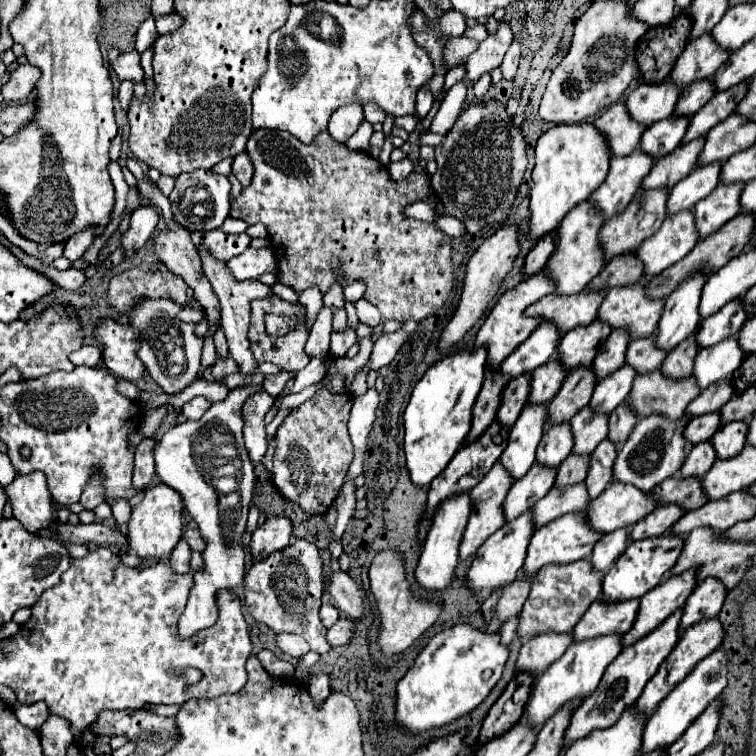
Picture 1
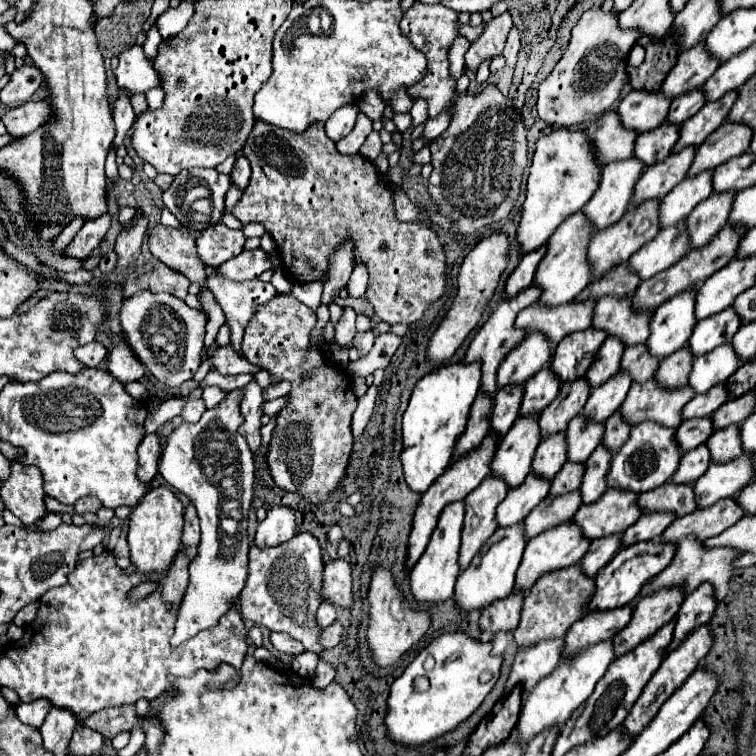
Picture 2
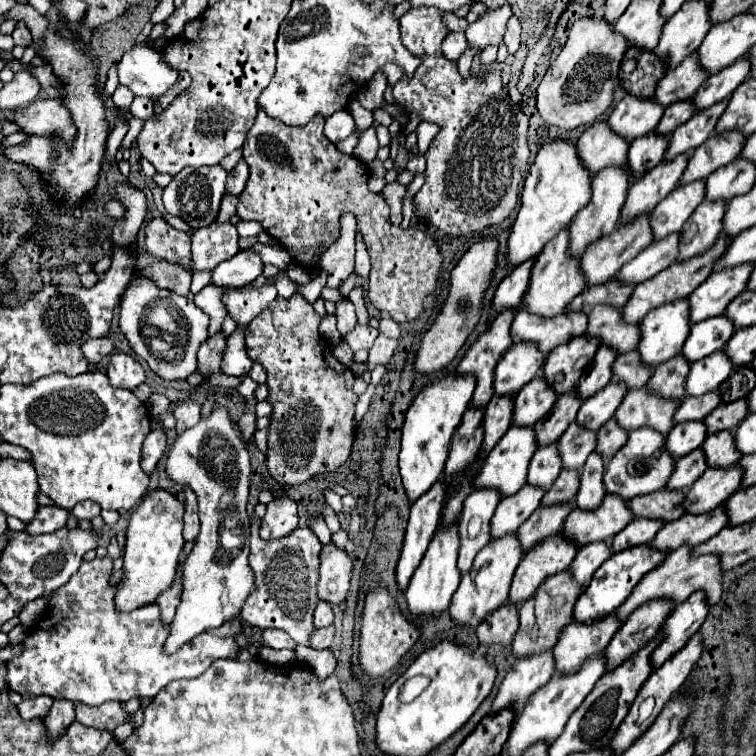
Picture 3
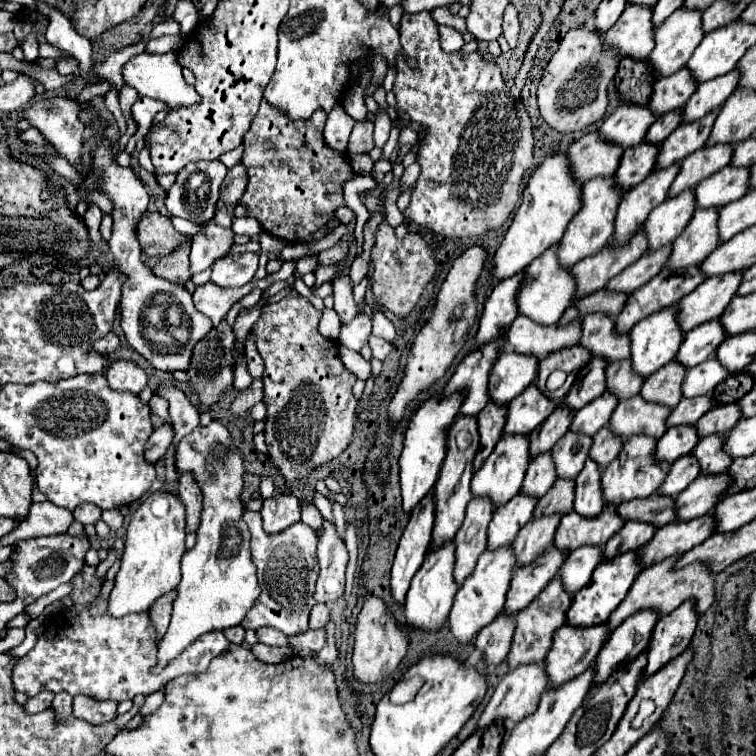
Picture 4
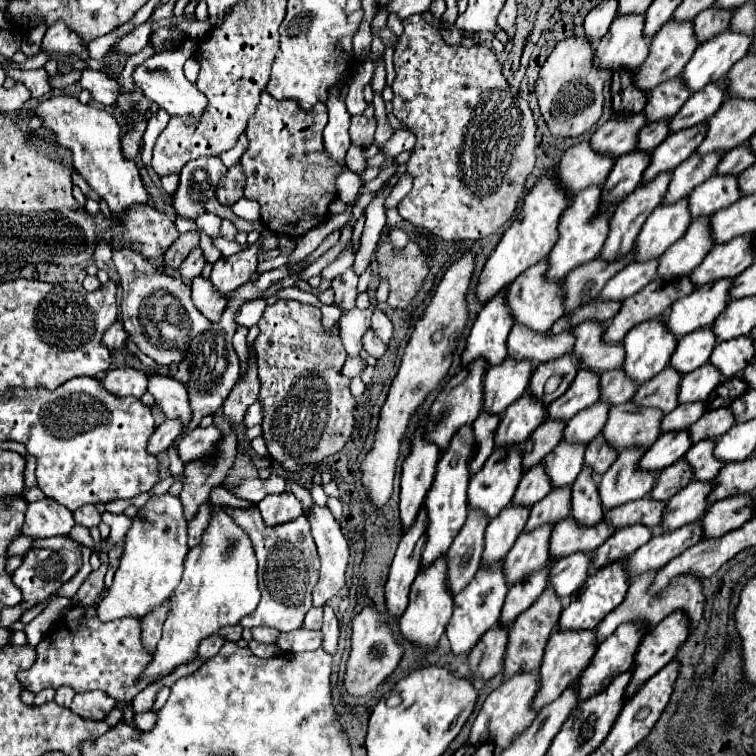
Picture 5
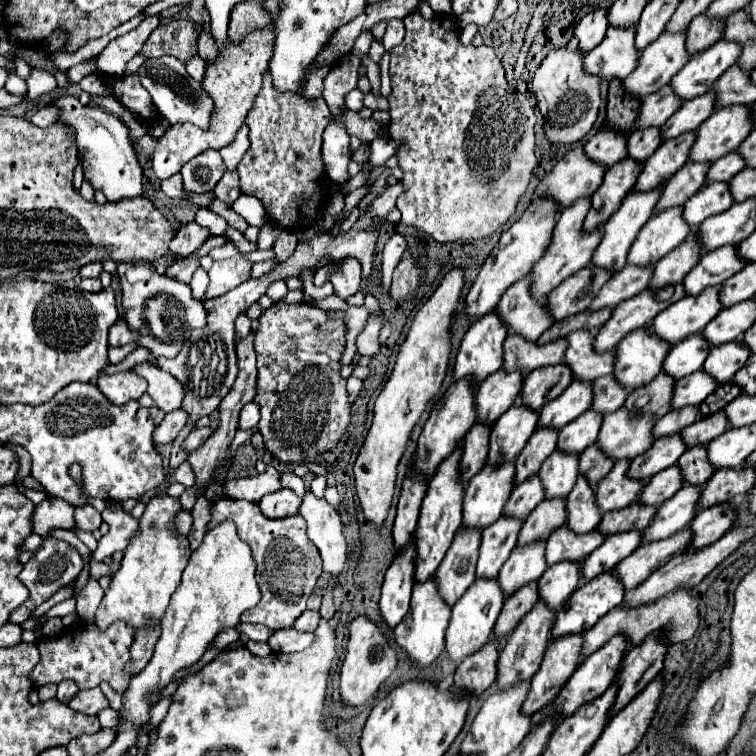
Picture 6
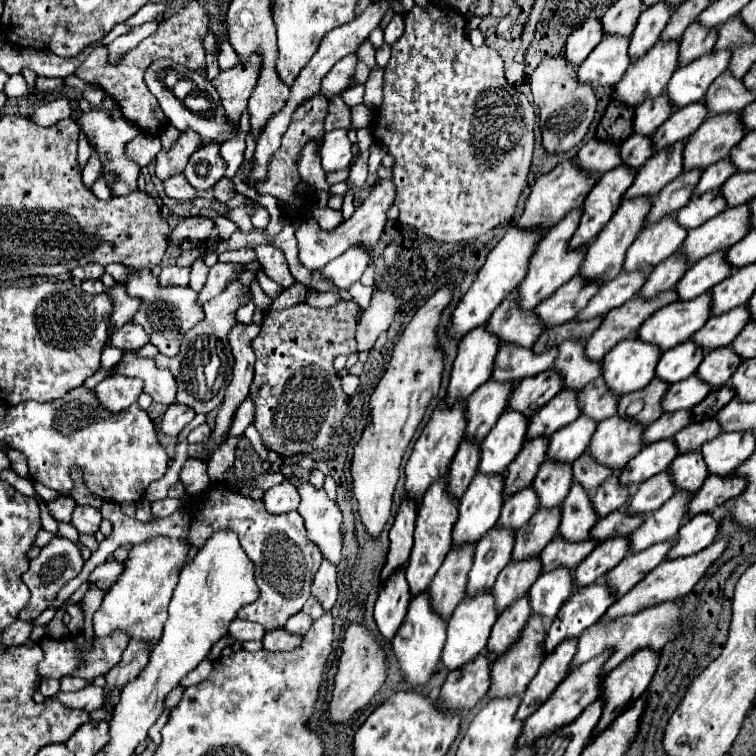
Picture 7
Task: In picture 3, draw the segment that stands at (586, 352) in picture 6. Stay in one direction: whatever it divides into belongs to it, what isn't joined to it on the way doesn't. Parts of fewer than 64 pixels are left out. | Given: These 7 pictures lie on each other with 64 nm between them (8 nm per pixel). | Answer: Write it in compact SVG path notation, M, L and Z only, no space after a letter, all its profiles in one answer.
M598 304L588 314L588 336L600 336L602 344L612 346L618 354L630 352L640 342L640 324L628 324L620 308Z

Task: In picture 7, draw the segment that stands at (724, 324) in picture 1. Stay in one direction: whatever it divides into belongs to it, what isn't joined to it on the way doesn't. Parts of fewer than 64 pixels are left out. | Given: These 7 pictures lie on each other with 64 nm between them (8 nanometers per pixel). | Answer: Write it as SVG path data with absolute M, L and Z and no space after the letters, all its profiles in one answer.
M688 340L684 344L678 344L676 348L666 350L660 356L656 376L666 380L668 384L680 382L698 370L702 358L704 358L704 350L700 350L696 342Z

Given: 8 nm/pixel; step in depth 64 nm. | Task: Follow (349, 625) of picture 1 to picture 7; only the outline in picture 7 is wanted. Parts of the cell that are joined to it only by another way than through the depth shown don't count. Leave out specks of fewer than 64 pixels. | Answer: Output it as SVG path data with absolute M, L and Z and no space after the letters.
M272 630L272 632L266 632L264 636L264 648L266 650L272 650L272 652L278 652L278 650L294 650L298 646L302 646L304 642L304 636L302 634L292 634L288 630Z

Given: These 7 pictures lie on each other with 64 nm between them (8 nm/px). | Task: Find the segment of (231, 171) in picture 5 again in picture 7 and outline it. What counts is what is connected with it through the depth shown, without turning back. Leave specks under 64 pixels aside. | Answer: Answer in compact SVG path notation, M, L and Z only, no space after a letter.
M222 178L214 188L214 198L218 198L220 202L228 202L234 194L236 194L236 190L234 190L234 184L232 184L232 180L230 178Z

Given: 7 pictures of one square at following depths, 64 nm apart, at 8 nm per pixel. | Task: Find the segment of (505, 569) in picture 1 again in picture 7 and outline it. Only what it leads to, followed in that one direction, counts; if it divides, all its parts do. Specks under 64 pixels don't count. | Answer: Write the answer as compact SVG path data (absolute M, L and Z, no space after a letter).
M492 590L480 592L478 596L462 598L460 604L456 606L454 614L448 620L448 638L446 638L446 646L444 646L444 652L442 652L444 666L448 670L454 670L454 668L460 668L462 664L468 664L468 660L474 660L476 656L484 654L486 642L490 638L490 630L492 630L496 618L498 618L498 610L496 610Z

